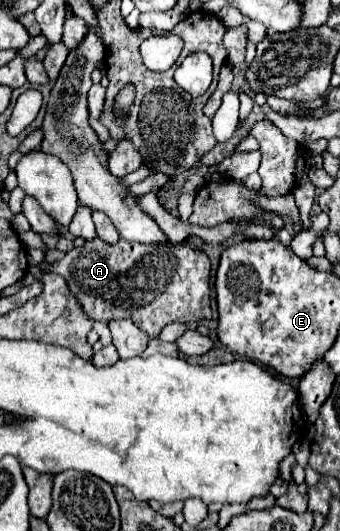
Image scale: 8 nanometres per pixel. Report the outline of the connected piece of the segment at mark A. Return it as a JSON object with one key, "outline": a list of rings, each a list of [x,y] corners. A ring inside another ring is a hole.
{"outline":[[[92,238],[92,240],[88,240],[82,248],[72,248],[72,250],[68,250],[66,256],[64,256],[62,260],[54,262],[52,266],[48,266],[46,262],[42,262],[42,272],[56,272],[56,274],[64,276],[66,282],[68,282],[68,286],[70,286],[70,290],[72,290],[72,294],[74,294],[74,296],[78,298],[78,302],[84,306],[84,312],[88,314],[90,320],[104,320],[104,322],[110,322],[110,320],[114,320],[114,318],[130,318],[130,320],[134,320],[136,326],[138,326],[140,330],[144,330],[150,338],[158,338],[160,330],[162,330],[166,324],[170,324],[170,322],[200,322],[200,320],[210,320],[210,316],[212,316],[212,314],[210,314],[210,284],[208,284],[208,280],[210,280],[210,260],[208,260],[208,256],[206,256],[200,248],[190,246],[188,242],[184,242],[184,244],[128,244],[128,240],[122,240],[122,238],[120,238],[116,244],[108,244],[108,242],[100,240],[100,238]]]}

